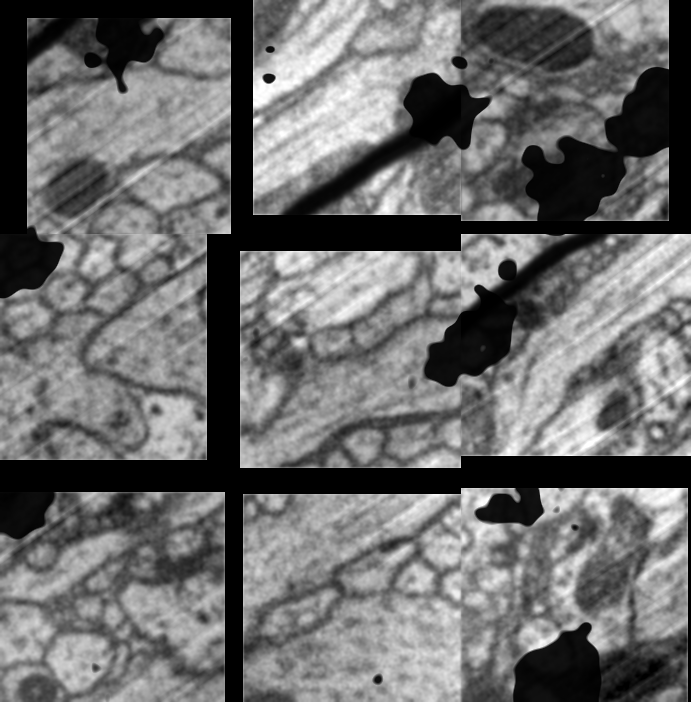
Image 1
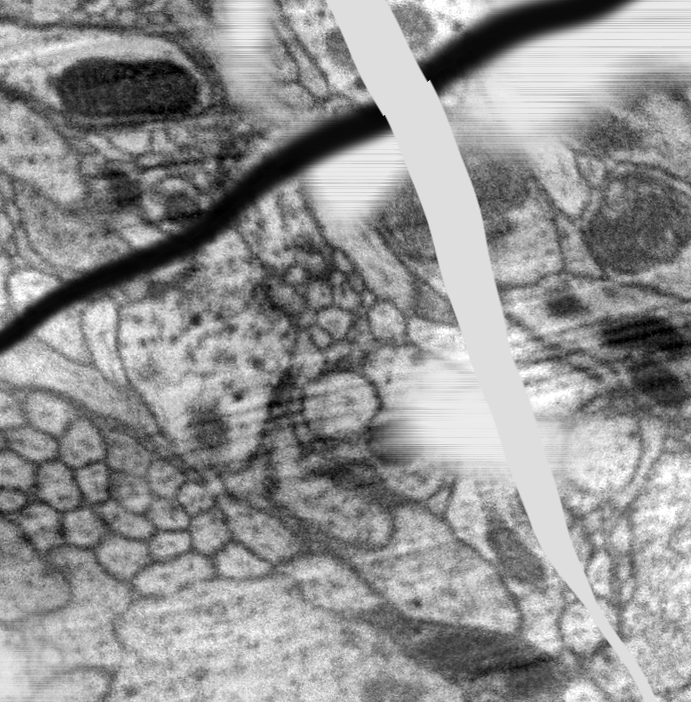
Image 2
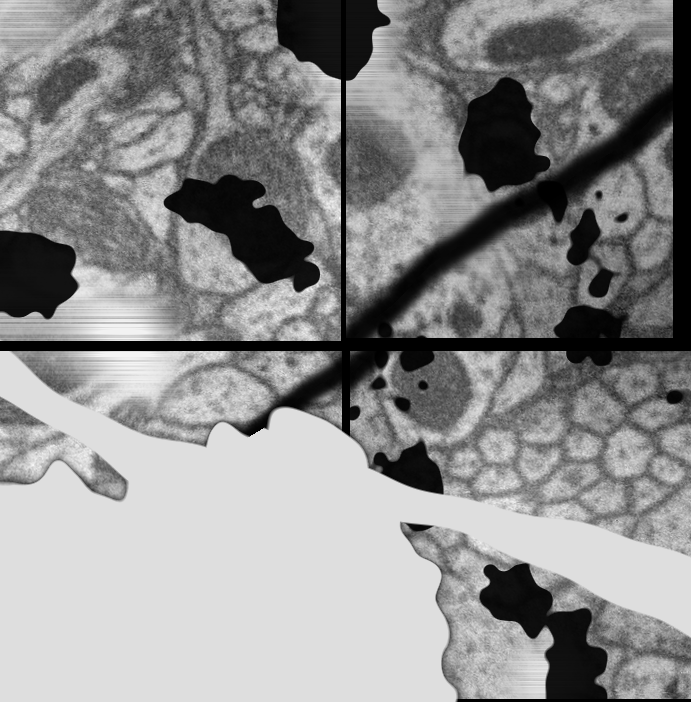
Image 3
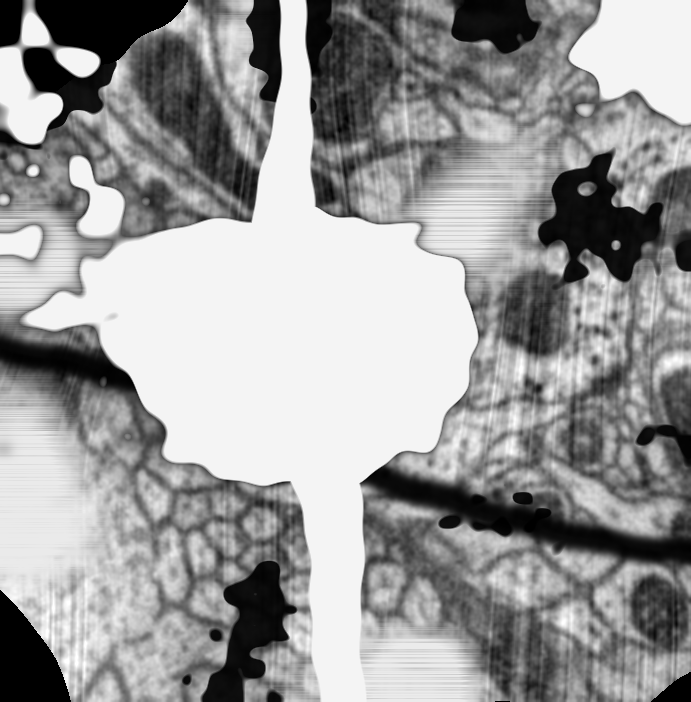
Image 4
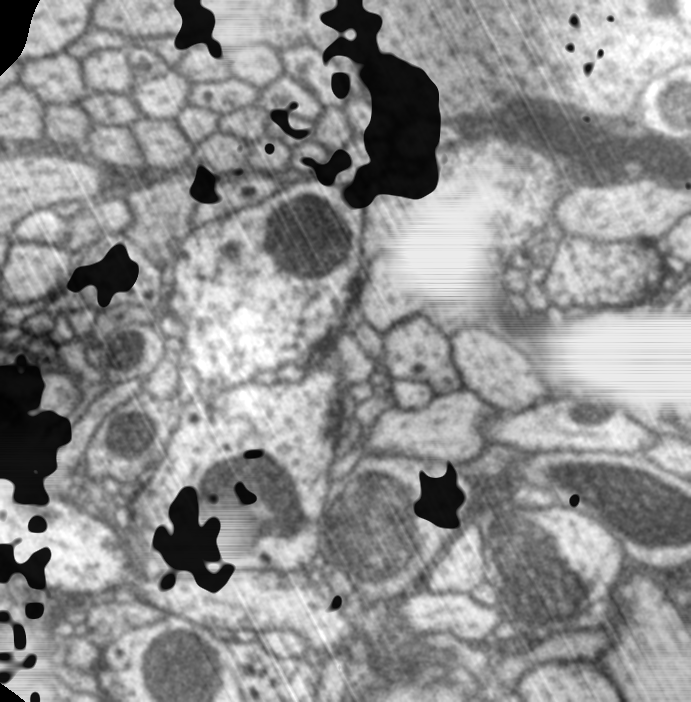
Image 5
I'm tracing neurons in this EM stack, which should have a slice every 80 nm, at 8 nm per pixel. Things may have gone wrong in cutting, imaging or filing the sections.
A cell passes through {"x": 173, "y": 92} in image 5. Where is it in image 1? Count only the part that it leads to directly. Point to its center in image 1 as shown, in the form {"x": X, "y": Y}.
{"x": 99, "y": 261}

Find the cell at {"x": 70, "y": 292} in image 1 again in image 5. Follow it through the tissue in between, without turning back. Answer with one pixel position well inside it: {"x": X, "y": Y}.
{"x": 205, "y": 62}

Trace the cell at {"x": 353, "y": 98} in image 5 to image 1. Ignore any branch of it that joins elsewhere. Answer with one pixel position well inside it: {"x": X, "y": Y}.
{"x": 416, "y": 579}

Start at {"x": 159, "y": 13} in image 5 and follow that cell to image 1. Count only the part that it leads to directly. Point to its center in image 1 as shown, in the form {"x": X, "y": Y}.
{"x": 162, "y": 342}

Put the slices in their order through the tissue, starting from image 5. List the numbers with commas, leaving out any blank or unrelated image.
5, 3, 4, 2, 1

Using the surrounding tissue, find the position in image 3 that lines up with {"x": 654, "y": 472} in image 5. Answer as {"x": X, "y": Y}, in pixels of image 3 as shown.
{"x": 24, "y": 424}

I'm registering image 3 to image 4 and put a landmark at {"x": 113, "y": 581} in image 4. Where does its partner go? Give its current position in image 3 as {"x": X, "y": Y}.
{"x": 464, "y": 635}

